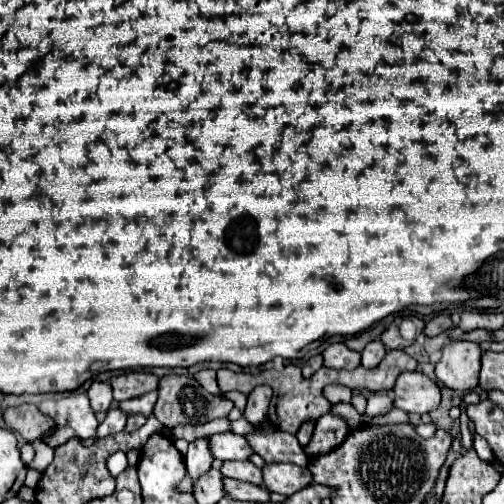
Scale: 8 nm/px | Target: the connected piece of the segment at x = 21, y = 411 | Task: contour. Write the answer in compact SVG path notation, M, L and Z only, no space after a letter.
M29 403L7 409L3 417L7 427L21 433L27 441L43 439L55 427L55 421L51 417L43 415L35 405L29 405Z

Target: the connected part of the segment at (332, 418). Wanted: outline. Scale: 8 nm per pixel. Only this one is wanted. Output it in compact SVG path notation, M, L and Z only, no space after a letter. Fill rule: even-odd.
M325 413L317 419L313 439L305 447L305 453L309 457L325 455L331 449L335 449L337 445L341 445L341 441L349 435L349 431L351 431L351 427L343 417L339 417L335 413Z

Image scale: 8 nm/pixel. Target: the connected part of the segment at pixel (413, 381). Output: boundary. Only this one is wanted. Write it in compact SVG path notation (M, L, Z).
M405 371L393 387L393 405L405 413L429 413L441 401L441 391L435 381L417 371Z

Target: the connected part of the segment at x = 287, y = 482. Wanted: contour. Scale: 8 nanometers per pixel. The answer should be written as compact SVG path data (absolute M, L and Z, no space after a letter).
M265 463L263 485L281 495L293 495L311 483L311 473L307 467L297 467L293 463Z

